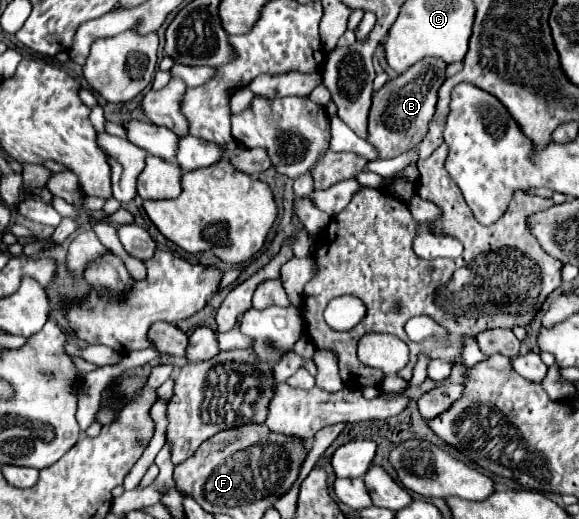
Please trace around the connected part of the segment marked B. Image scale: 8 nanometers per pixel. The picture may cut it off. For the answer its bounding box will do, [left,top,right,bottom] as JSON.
[366,57,446,159]

